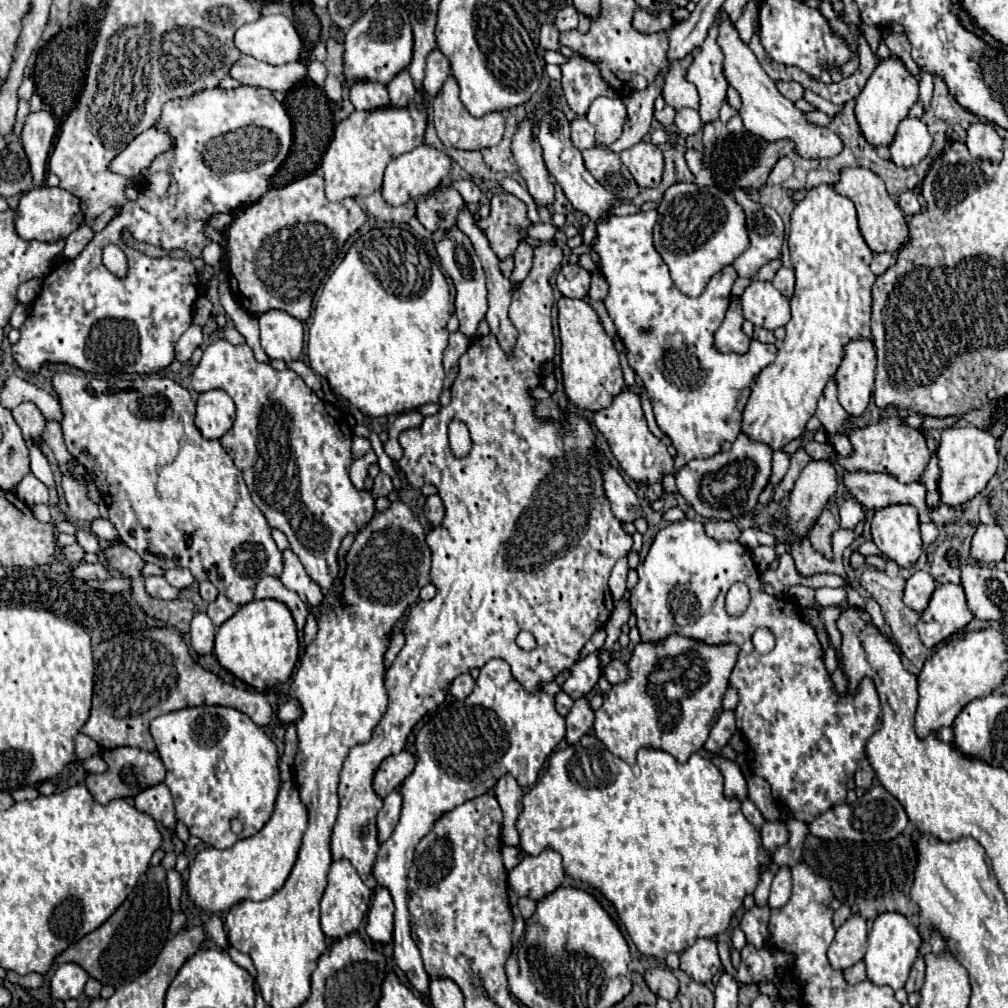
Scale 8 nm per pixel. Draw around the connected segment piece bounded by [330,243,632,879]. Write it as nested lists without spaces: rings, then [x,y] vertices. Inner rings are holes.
[[[544,243],[534,249],[534,265],[526,281],[512,293],[510,321],[518,329],[518,343],[512,355],[500,351],[492,333],[488,337],[476,337],[460,357],[460,373],[452,385],[450,405],[442,407],[436,415],[424,417],[420,427],[406,429],[398,437],[404,449],[404,457],[398,465],[406,473],[408,483],[414,489],[420,489],[424,483],[436,485],[446,507],[446,517],[442,525],[426,537],[432,549],[430,577],[438,593],[434,599],[418,601],[416,607],[410,609],[404,627],[406,643],[384,681],[390,699],[388,711],[374,727],[372,739],[350,749],[340,773],[340,813],[332,831],[332,859],[348,859],[362,879],[372,871],[380,847],[374,821],[376,813],[382,809],[382,799],[372,789],[374,773],[388,755],[404,749],[414,725],[446,699],[452,681],[472,667],[482,667],[486,661],[500,657],[528,691],[538,691],[540,683],[552,681],[560,671],[578,663],[580,651],[594,631],[608,623],[614,607],[608,577],[614,563],[630,553],[632,537],[622,529],[622,523],[612,517],[608,499],[602,491],[600,467],[592,455],[592,427],[576,415],[572,415],[572,433],[550,423],[540,423],[532,413],[532,401],[528,397],[528,389],[540,381],[540,365],[554,357],[554,295],[548,279],[560,261],[562,249],[556,243]],[[452,419],[464,421],[472,437],[472,451],[460,459],[452,455],[448,445],[448,423]],[[520,631],[534,635],[536,649],[522,651],[516,645],[516,635]]]

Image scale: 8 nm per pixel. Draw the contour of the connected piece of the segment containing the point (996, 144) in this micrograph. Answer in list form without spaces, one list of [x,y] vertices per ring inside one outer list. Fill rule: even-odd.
[[[972,123],[966,133],[966,147],[974,159],[1002,161],[1002,139],[990,123]]]

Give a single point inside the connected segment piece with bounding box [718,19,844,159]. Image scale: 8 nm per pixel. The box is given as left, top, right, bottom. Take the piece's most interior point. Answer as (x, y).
(765, 112)

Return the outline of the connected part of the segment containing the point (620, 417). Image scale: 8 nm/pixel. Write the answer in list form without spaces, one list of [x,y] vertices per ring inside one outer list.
[[[622,391],[608,409],[598,411],[594,415],[594,425],[596,429],[606,437],[606,443],[610,447],[610,451],[614,453],[614,457],[618,459],[620,467],[626,471],[626,475],[636,481],[636,483],[644,483],[644,485],[654,485],[658,481],[662,481],[664,475],[676,473],[674,469],[674,459],[668,453],[668,447],[658,441],[646,425],[642,407],[640,407],[640,397],[628,391]]]

